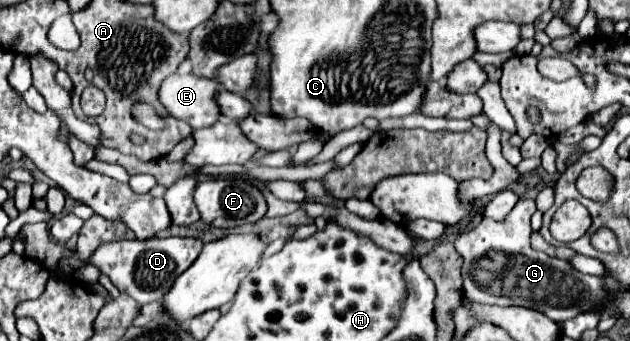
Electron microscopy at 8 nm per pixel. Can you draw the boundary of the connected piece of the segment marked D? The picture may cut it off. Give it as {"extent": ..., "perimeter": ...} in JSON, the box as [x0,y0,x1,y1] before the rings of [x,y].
{"extent":[88,237,204,303],"perimeter":[[[164,237],[164,239],[148,239],[148,241],[114,241],[100,245],[88,259],[88,265],[98,267],[104,275],[108,275],[120,293],[130,295],[138,303],[152,303],[164,297],[178,275],[182,275],[200,255],[204,243],[192,237]]]}

